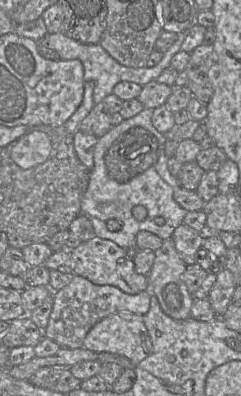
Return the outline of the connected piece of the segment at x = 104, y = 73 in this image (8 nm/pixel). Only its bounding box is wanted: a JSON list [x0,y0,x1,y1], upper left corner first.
[44,32,187,133]

